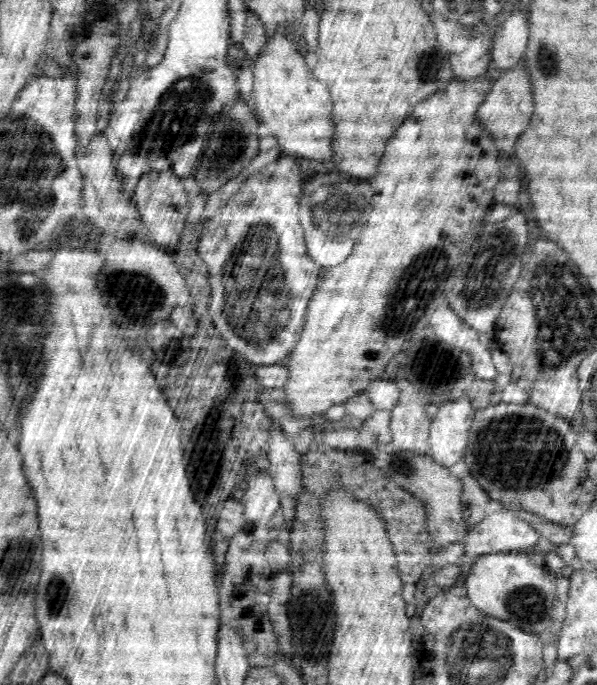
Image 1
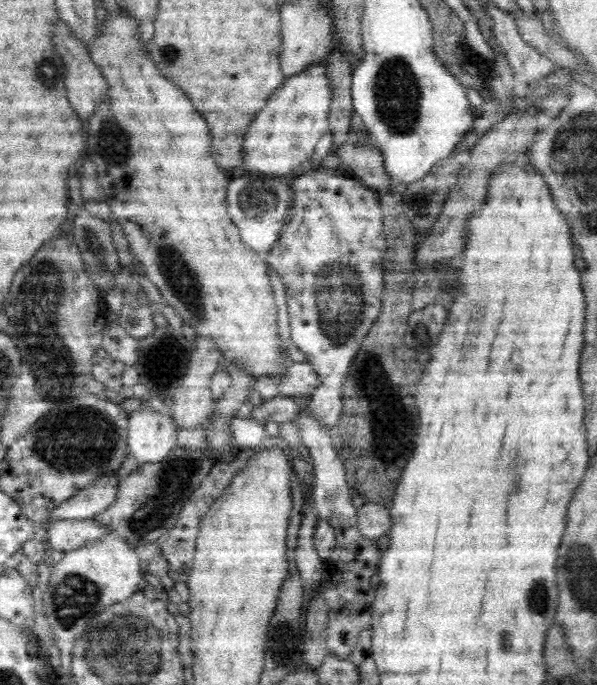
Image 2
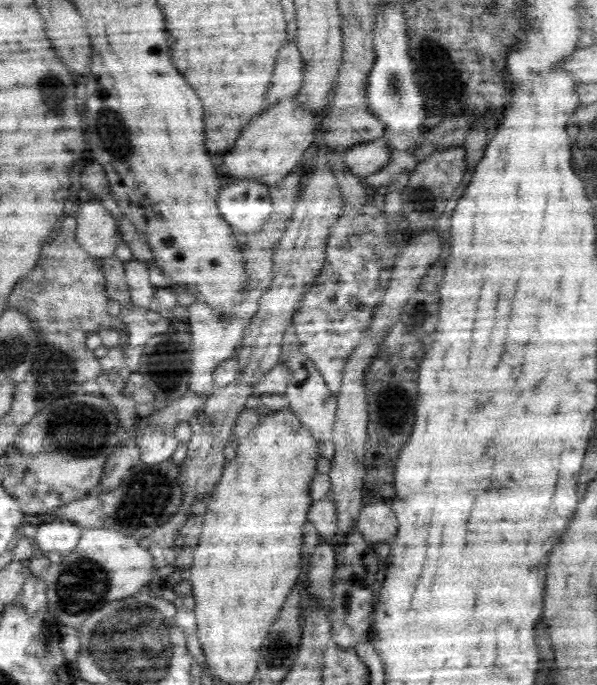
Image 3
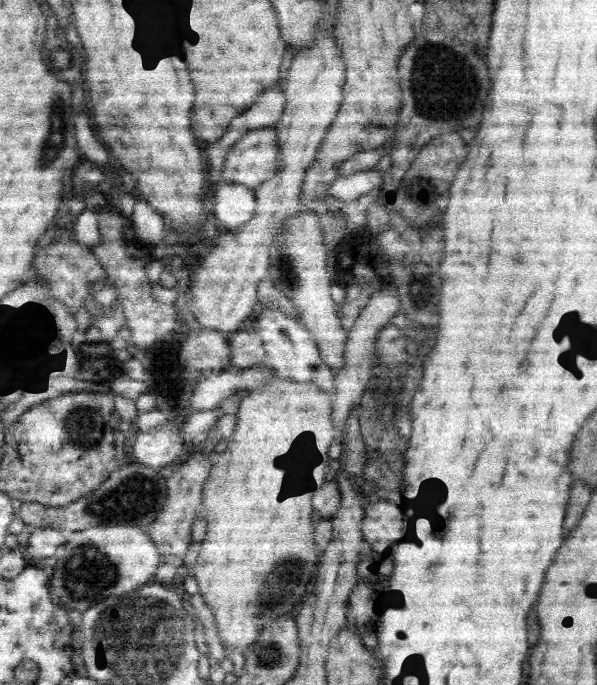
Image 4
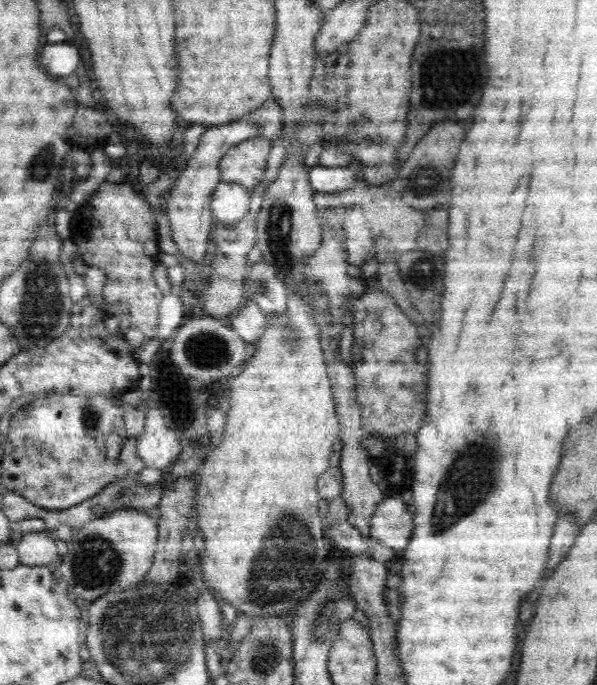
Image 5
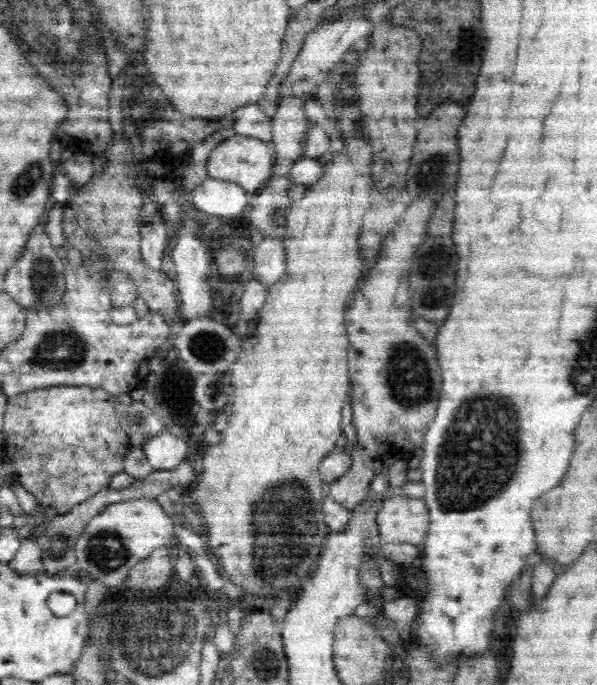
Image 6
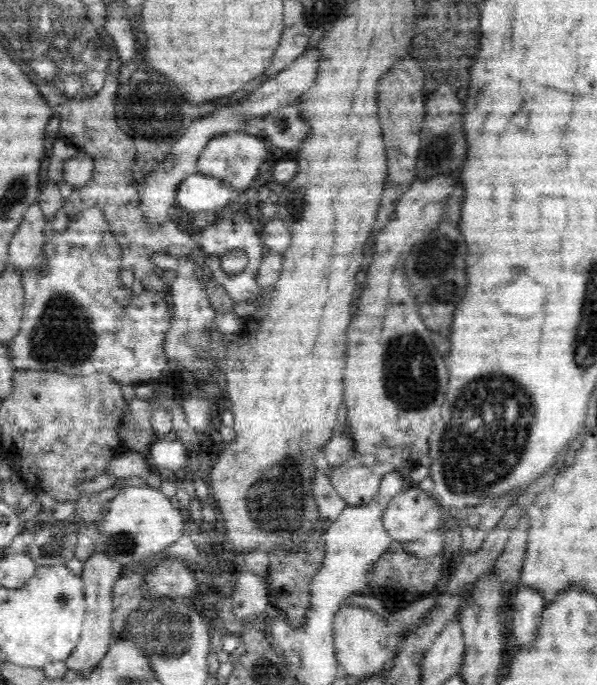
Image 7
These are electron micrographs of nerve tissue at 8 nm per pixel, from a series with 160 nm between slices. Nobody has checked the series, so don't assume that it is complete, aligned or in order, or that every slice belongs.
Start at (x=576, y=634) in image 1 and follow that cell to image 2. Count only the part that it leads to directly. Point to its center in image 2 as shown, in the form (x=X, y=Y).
(x=11, y=599)

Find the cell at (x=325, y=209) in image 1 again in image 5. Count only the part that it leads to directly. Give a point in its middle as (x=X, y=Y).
(x=230, y=202)

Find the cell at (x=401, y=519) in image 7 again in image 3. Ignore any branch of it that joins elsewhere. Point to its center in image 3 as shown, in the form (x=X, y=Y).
(x=377, y=522)

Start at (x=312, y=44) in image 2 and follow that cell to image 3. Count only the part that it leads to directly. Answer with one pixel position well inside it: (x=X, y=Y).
(x=290, y=72)

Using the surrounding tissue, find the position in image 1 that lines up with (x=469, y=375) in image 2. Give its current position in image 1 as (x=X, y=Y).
(x=127, y=375)

